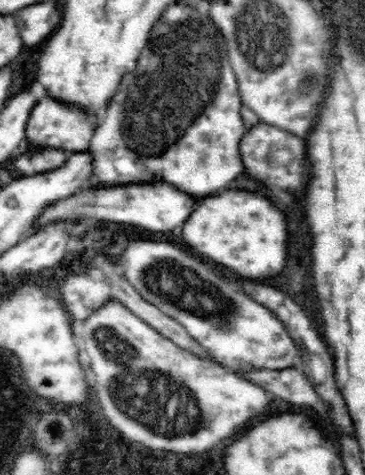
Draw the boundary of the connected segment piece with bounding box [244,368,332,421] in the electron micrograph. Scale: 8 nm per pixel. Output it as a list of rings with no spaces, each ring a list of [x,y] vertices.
[[[286,368],[286,370],[268,370],[268,372],[244,372],[244,376],[256,376],[268,392],[274,392],[286,402],[308,406],[310,409],[323,415],[324,418],[330,419],[330,409],[328,405],[320,399],[316,393],[313,384],[306,378],[306,375],[295,368]]]

